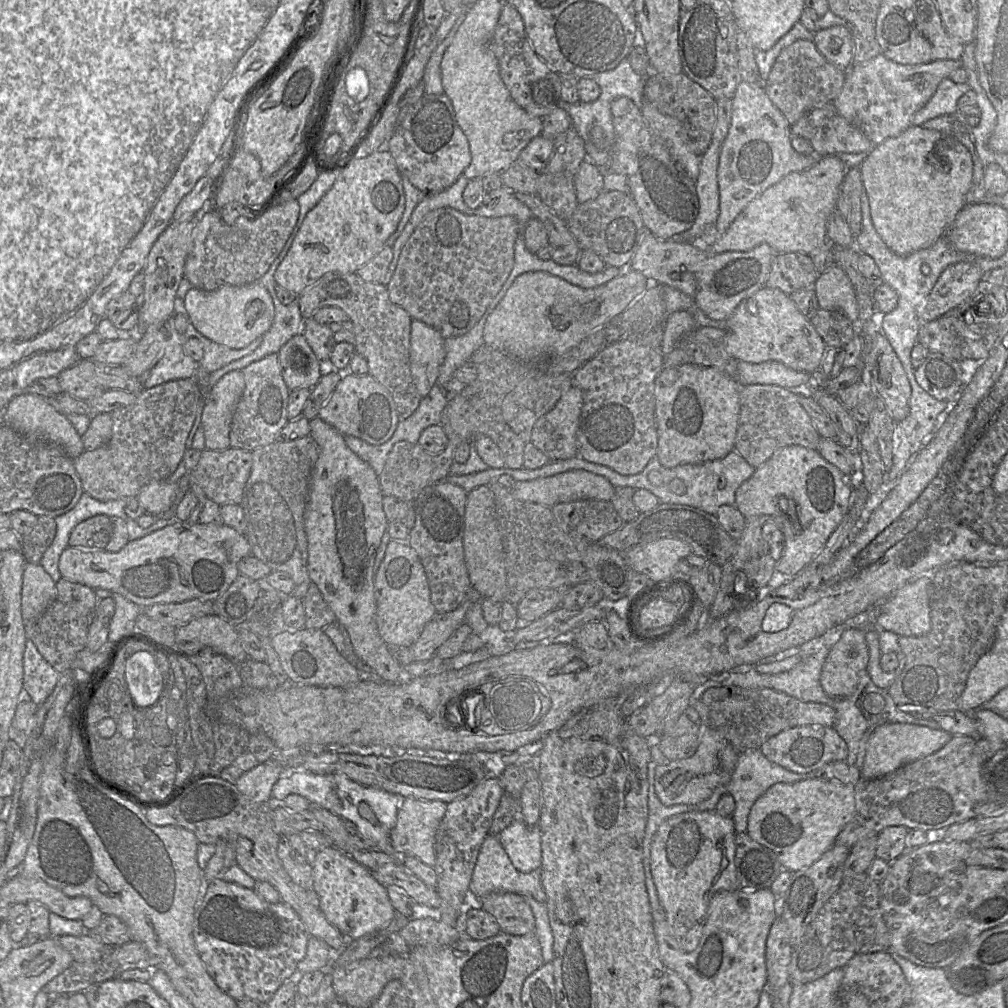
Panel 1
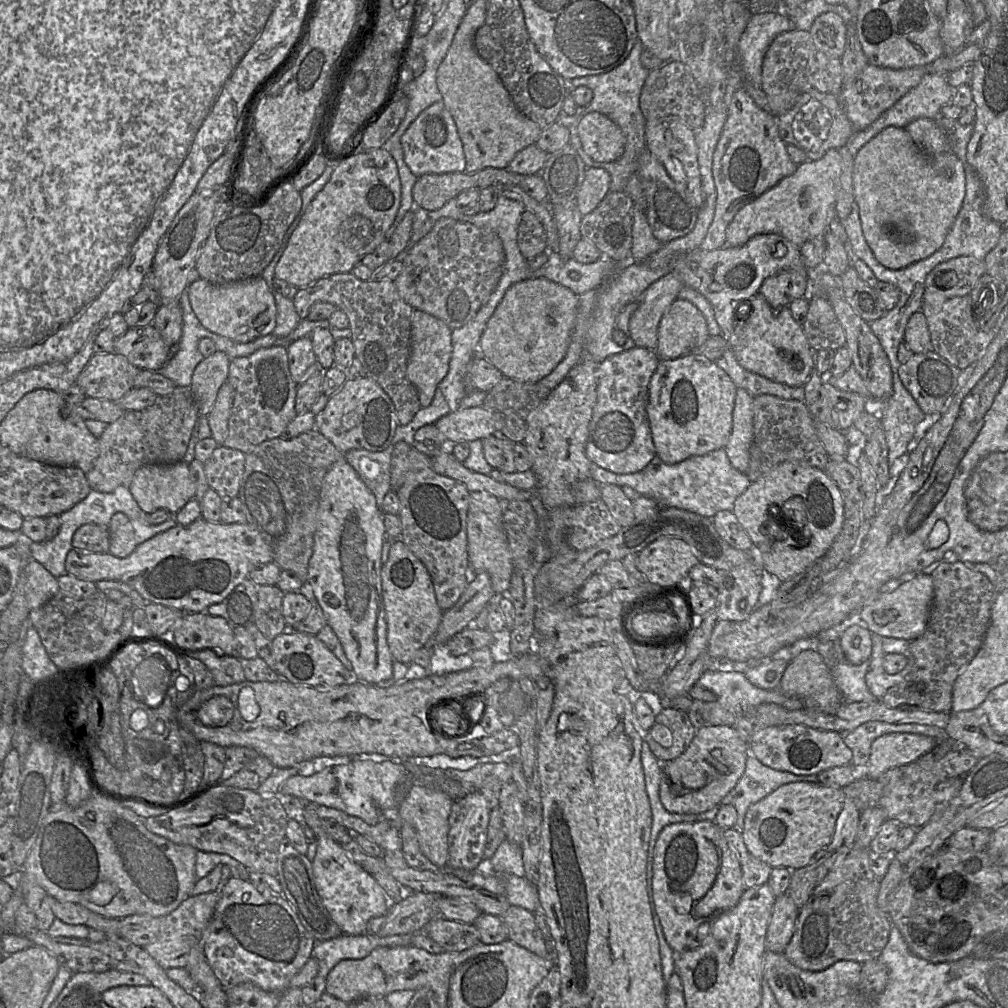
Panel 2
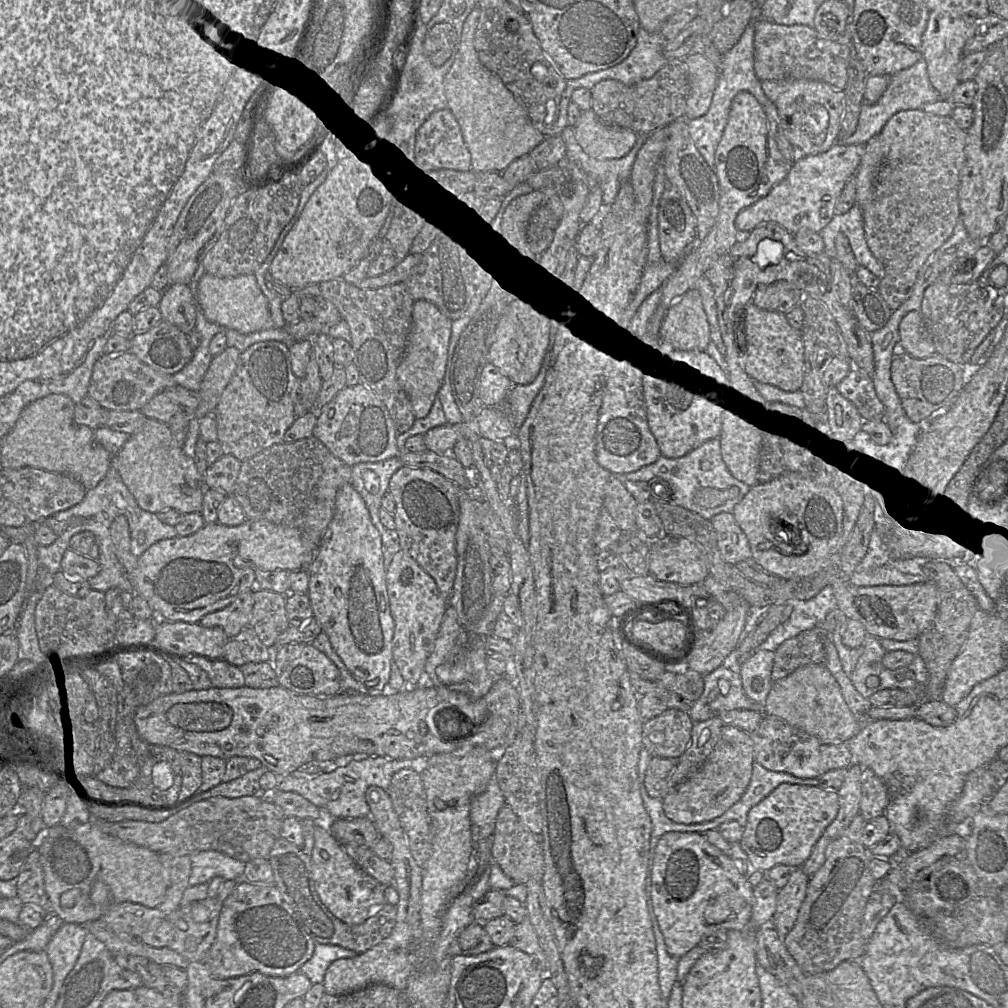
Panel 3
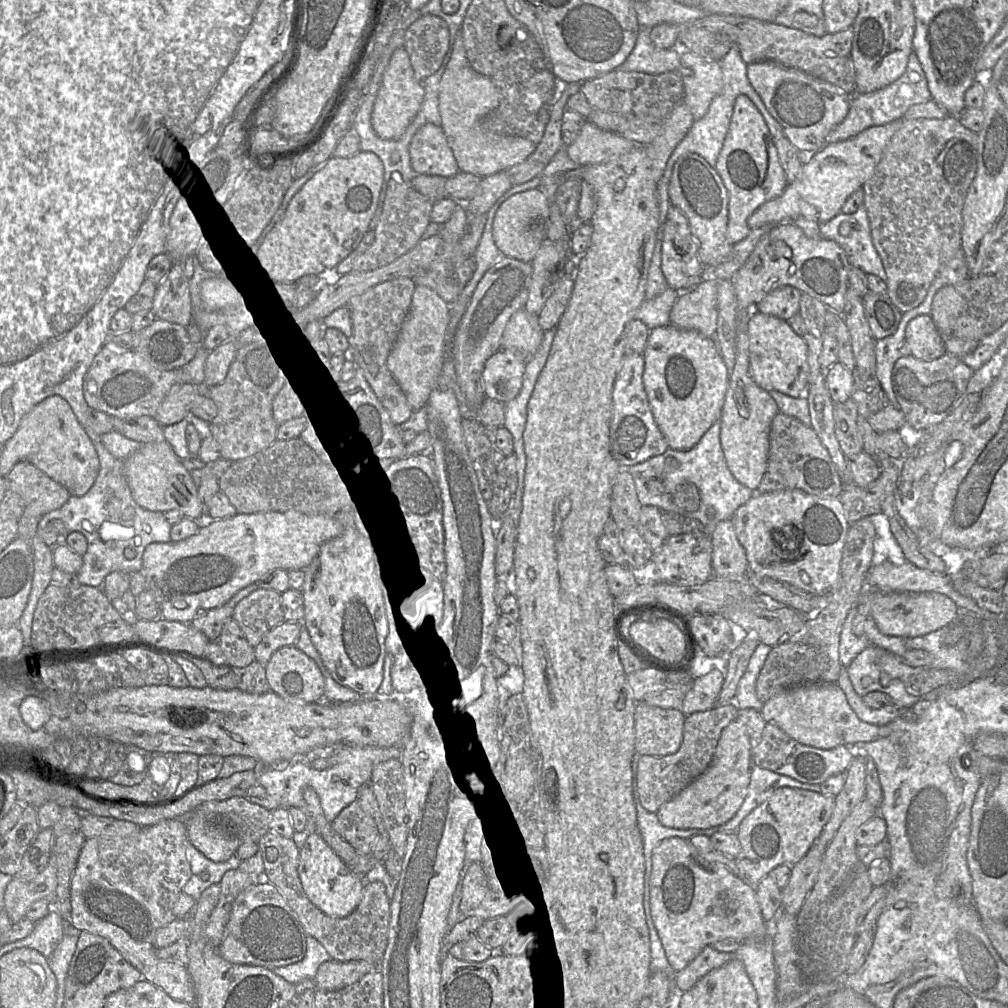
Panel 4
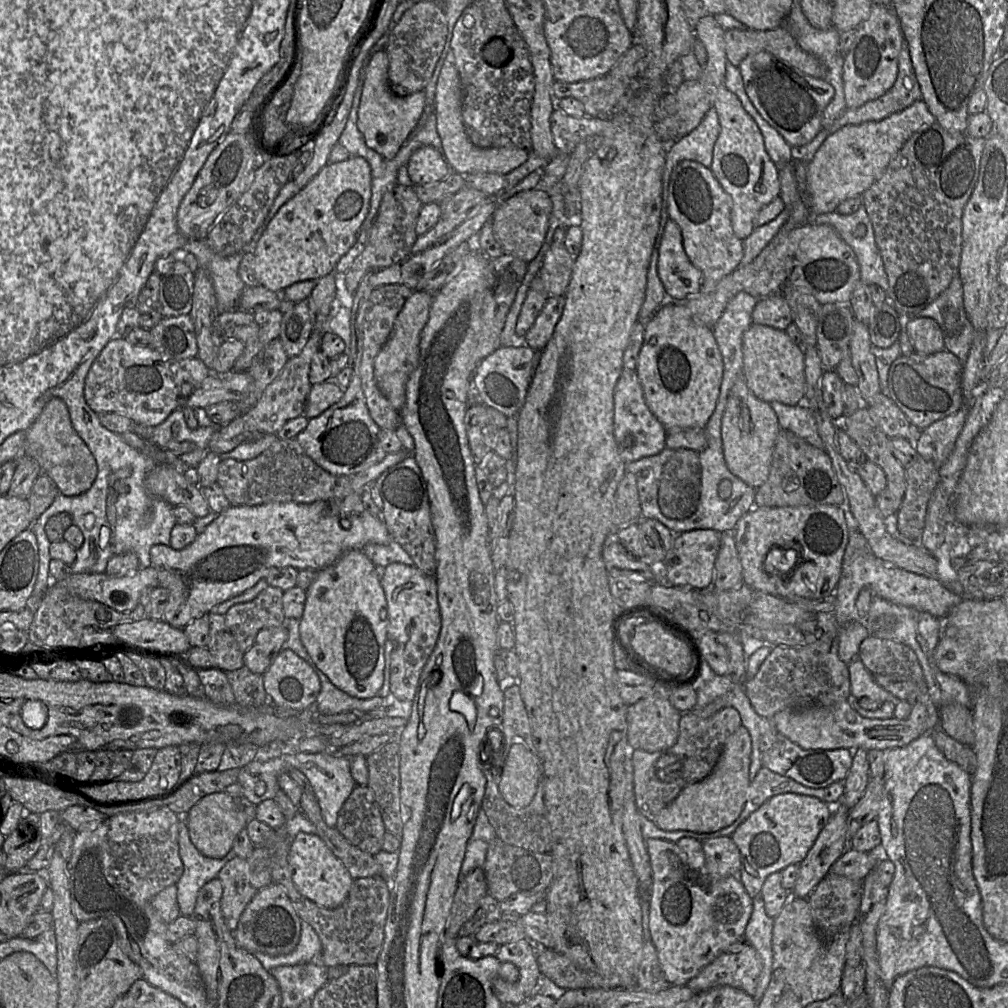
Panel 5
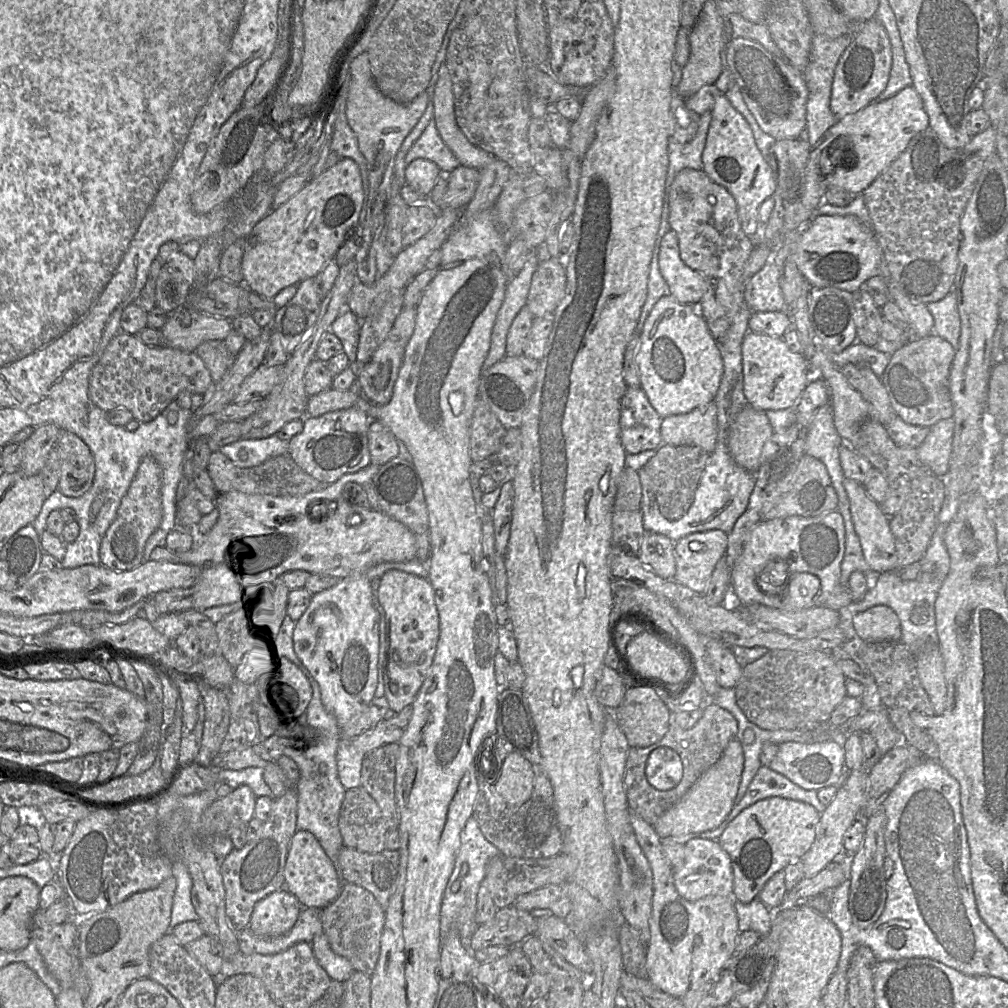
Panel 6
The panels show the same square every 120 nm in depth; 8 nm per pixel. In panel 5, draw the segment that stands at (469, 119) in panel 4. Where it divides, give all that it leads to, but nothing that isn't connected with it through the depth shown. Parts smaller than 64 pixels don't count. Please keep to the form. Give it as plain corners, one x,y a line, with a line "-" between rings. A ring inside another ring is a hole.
449,50
441,69
435,91
436,128
442,142
442,153
452,171
461,175
490,172
505,175
528,160
529,151
515,147
481,148
474,145
466,131
462,118
462,93
459,72
453,51

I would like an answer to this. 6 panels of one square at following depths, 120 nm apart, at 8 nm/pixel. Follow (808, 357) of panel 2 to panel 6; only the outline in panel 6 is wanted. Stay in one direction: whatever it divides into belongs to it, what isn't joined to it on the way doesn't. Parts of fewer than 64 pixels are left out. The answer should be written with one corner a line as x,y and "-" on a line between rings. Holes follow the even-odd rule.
748,331
742,346
743,394
747,405
756,410
782,410
794,407
801,397
812,372
802,353
792,352
781,337

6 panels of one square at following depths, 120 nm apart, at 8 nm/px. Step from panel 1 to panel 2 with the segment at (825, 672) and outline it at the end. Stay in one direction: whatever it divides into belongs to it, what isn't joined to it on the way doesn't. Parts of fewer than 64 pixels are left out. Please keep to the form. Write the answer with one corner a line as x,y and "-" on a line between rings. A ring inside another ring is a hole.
863,624
849,626
840,636
840,646
845,658
854,665
870,659
871,632

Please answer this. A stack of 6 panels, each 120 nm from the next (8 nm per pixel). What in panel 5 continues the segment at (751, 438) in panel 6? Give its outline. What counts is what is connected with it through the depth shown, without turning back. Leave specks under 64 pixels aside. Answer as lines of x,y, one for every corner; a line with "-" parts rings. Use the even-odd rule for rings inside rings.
744,376
739,377
729,392
722,418
723,452
730,472
749,486
759,488
769,475
780,429
771,404
758,399
747,387

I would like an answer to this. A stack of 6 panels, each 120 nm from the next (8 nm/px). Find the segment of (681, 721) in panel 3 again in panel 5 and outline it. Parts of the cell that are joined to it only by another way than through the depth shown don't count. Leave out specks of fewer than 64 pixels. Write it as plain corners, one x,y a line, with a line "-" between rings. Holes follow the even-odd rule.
657,690
648,697
627,706
627,740
633,750
657,752
672,747
677,741
681,712
667,698
667,692

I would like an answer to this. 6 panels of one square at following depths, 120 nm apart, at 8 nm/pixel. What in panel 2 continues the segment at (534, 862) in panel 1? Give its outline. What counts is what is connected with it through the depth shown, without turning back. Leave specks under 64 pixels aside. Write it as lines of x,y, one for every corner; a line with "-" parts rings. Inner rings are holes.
505,839
488,859
479,864
478,872
508,873
518,877
525,876
521,844

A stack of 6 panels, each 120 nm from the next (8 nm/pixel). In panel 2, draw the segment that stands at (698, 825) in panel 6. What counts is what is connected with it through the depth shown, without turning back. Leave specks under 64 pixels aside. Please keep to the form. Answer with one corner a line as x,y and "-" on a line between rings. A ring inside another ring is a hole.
705,725
696,730
688,749
665,763
660,779
660,800
671,813
700,814
721,805
722,799
735,788
746,768
749,744
729,725

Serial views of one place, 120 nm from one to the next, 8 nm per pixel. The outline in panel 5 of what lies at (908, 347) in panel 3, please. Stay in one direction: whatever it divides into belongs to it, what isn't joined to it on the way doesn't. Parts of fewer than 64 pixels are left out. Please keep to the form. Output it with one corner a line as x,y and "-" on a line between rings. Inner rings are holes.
911,316
905,320
914,351
930,355
945,349
943,328
931,317

